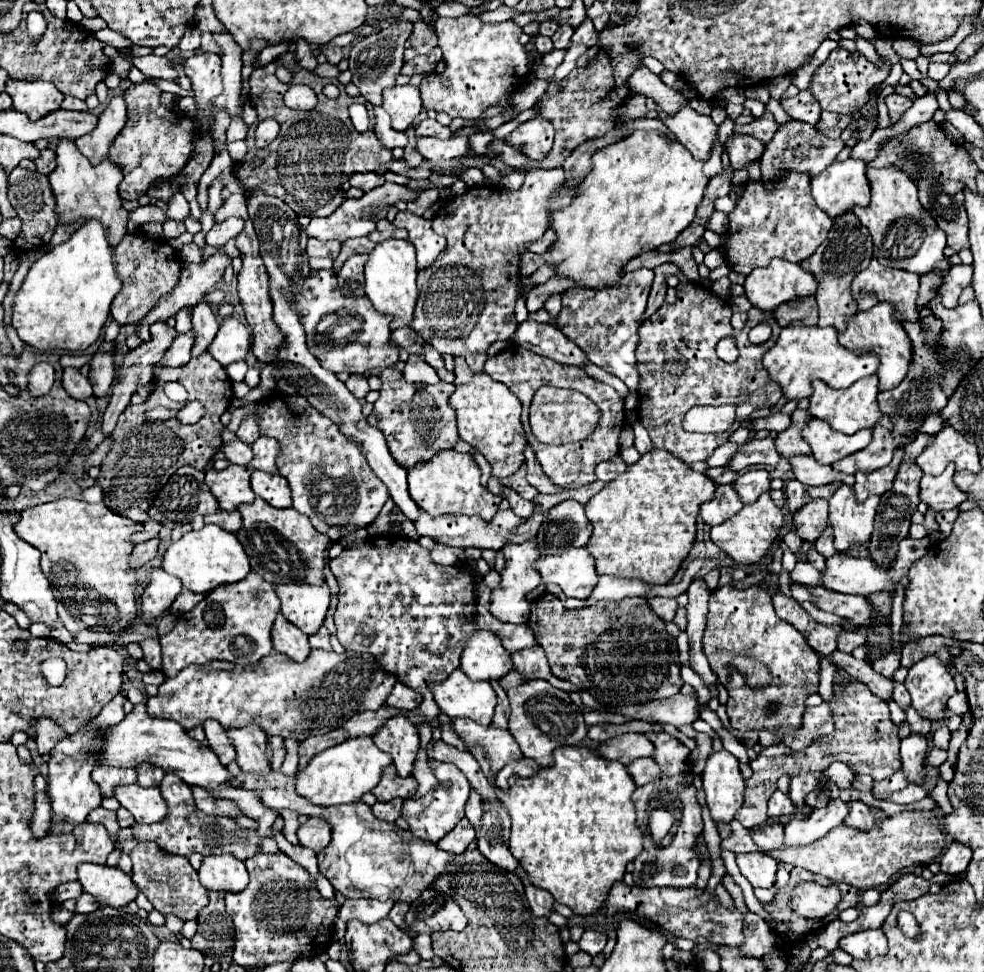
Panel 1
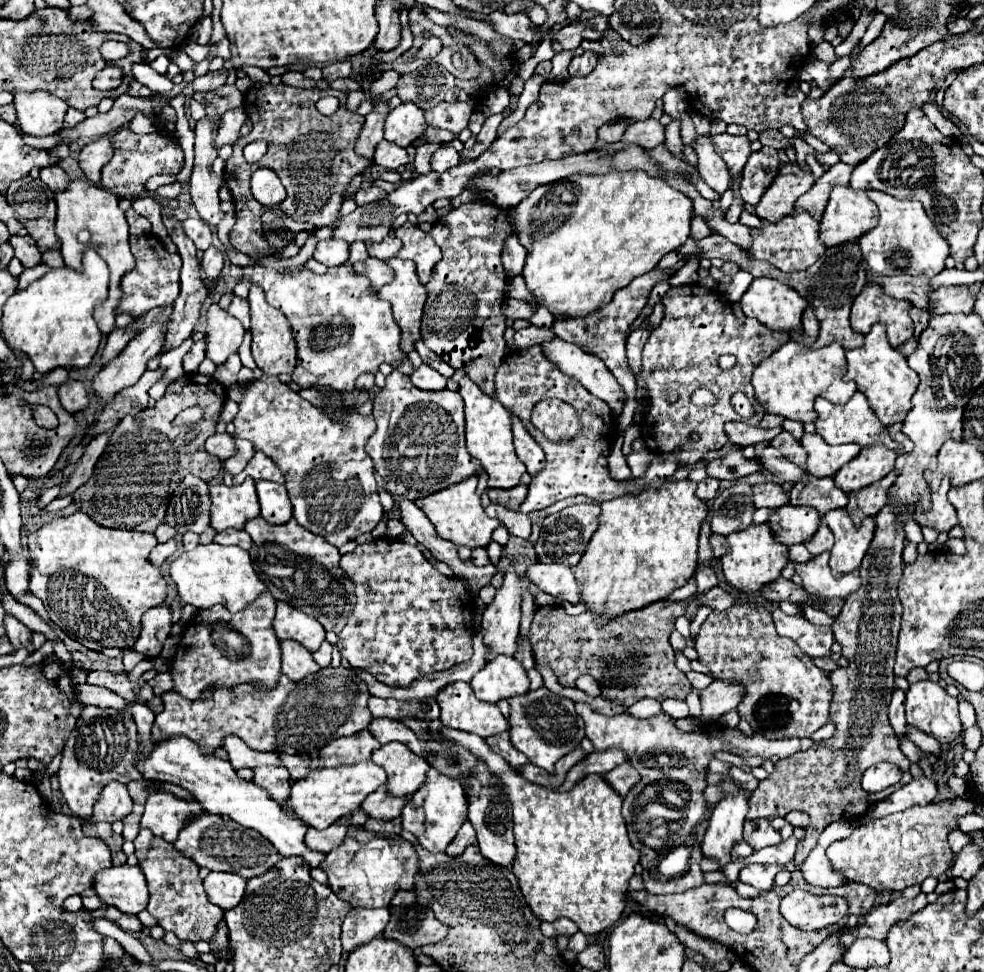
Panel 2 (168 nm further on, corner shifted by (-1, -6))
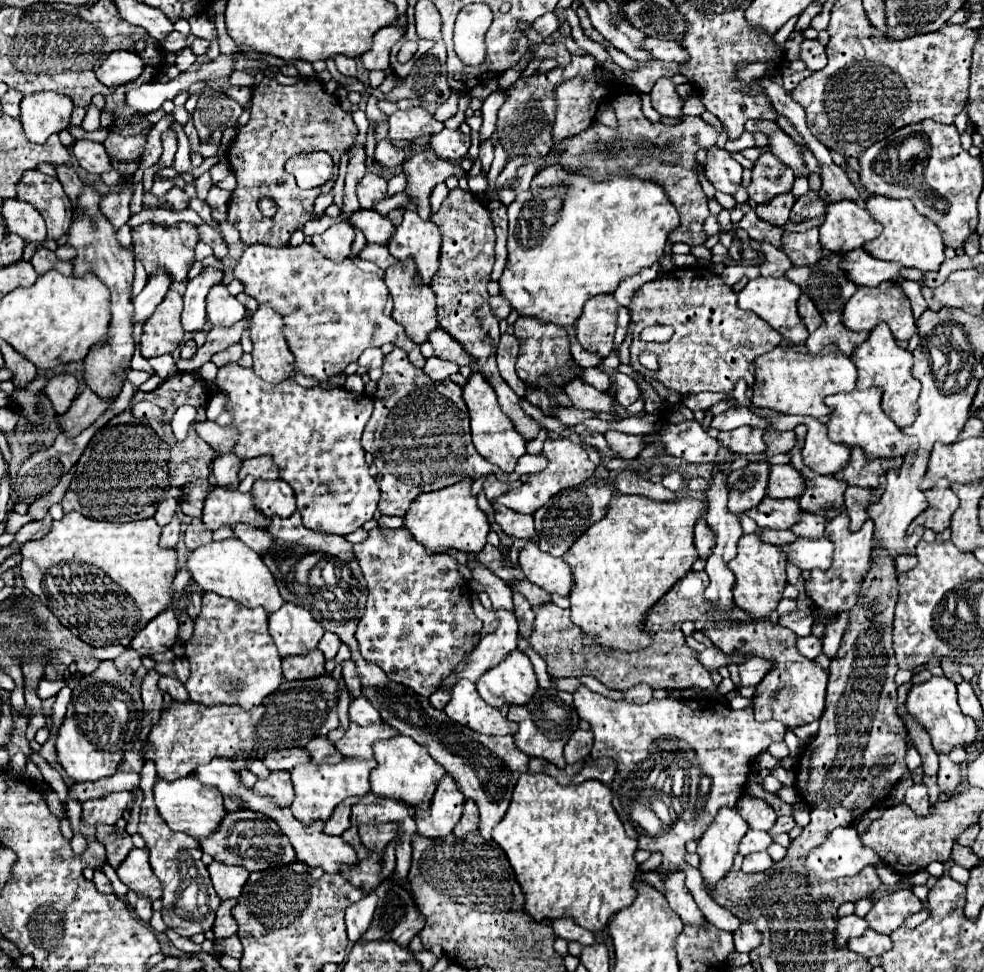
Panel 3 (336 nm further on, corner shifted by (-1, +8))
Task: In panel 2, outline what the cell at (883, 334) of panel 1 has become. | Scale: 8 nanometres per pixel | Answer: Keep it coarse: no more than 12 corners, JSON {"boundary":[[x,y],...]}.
{"boundary":[[872,325],[846,351],[846,377],[884,427],[904,421],[920,383]]}

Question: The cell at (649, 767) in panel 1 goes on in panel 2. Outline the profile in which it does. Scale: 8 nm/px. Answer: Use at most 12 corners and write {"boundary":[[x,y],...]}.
{"boundary":[[630,763],[602,775],[622,797],[640,777]]}

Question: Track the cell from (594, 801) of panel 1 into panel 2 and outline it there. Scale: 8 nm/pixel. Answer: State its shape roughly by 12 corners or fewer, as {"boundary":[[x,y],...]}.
{"boundary":[[442,727],[508,789],[510,871],[540,921],[618,923],[640,853],[600,775],[566,793]]}

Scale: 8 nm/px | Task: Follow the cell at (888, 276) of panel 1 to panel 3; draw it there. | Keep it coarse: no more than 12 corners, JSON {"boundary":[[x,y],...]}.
{"boundary":[[858,287],[842,311],[852,331],[888,323],[896,339],[916,333],[908,299]]}

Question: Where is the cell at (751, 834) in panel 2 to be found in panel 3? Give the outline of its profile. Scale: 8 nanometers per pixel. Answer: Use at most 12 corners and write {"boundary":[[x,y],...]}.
{"boundary":[[742,795],[736,809],[750,829],[770,831],[776,813],[764,799]]}

